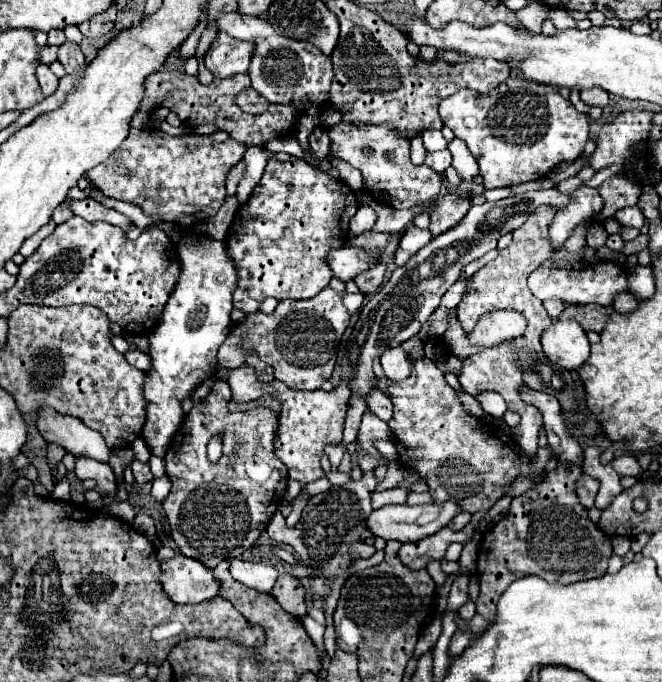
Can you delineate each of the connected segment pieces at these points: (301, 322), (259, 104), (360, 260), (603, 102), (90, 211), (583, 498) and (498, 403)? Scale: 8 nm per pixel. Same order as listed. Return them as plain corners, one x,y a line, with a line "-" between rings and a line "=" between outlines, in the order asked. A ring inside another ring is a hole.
326,287
318,295
302,301
282,301
276,311
266,315
256,311
236,323
218,349
218,363
228,369
236,369
246,361
246,353
254,351
264,363
272,365
274,377
284,381
290,389
314,391
330,379
340,339
350,323
350,315
342,305
342,297
=
244,89
242,93
236,95
234,103
244,111
244,113
250,113
250,115
260,115
268,109
268,101
264,97
260,97
254,89
=
344,245
340,249
332,249
328,253
328,267
332,269
332,275
336,279
340,279
342,283
352,281
356,275
368,271
374,267
374,263
370,263
374,255
370,255
366,249
358,249
358,247
350,247
=
596,87
596,89
582,89
580,99
592,107
606,107
610,101
610,95
608,95
608,91
=
90,197
84,199
84,201
70,201
70,209
72,209
74,215
80,215
86,221
98,221
100,219
100,221
116,225
116,227
120,227
124,231
128,231
134,225
134,221
130,217
126,217
126,215
114,211
114,209
108,209
108,207
100,205
100,203
96,203
=
582,475
582,477
580,477
580,481
576,483
578,499
580,499
580,503
582,503
586,509
592,509
592,507
594,507
594,499
596,499
598,487
600,487
598,479
588,477
588,475
=
490,391
490,393
478,393
476,395
476,401
480,403
480,407
488,413
488,415
492,415
492,417
496,417
496,419
502,419
502,415
506,413
506,403
504,403
504,399
498,395
498,393
494,393
494,391

